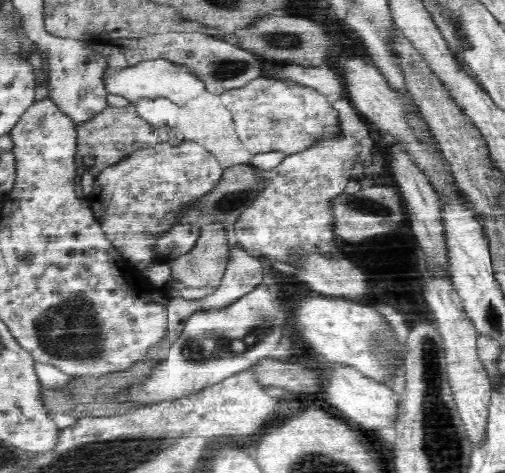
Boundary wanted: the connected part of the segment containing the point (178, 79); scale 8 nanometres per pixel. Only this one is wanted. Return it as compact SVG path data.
M164 59L148 60L117 72L105 72L102 82L108 93L123 96L130 103L138 102L142 98L166 97L174 104L182 106L206 91L205 84L187 68Z

